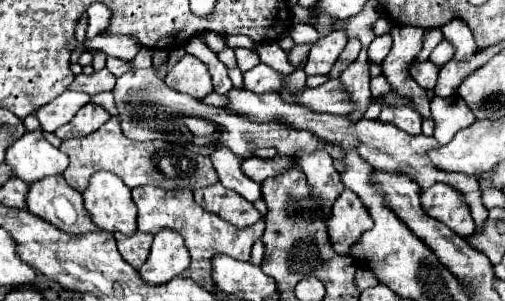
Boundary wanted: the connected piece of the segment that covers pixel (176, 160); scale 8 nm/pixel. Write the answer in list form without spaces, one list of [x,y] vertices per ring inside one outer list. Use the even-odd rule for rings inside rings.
[[[110,118],[94,134],[64,140],[60,150],[70,158],[70,166],[66,168],[64,178],[78,192],[88,186],[88,178],[98,170],[114,172],[128,188],[152,184],[164,190],[198,190],[204,186],[212,186],[218,180],[218,174],[208,156],[194,154],[170,142],[134,142],[124,136],[118,118]]]

